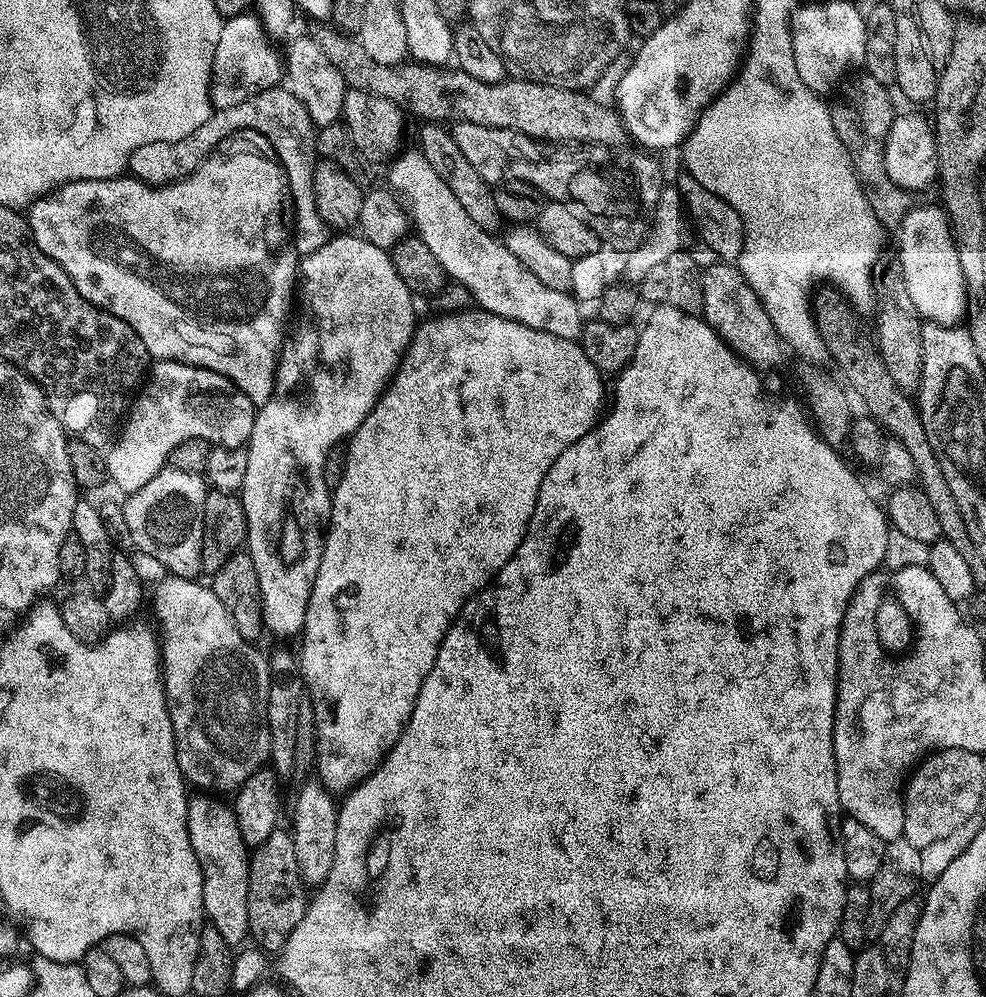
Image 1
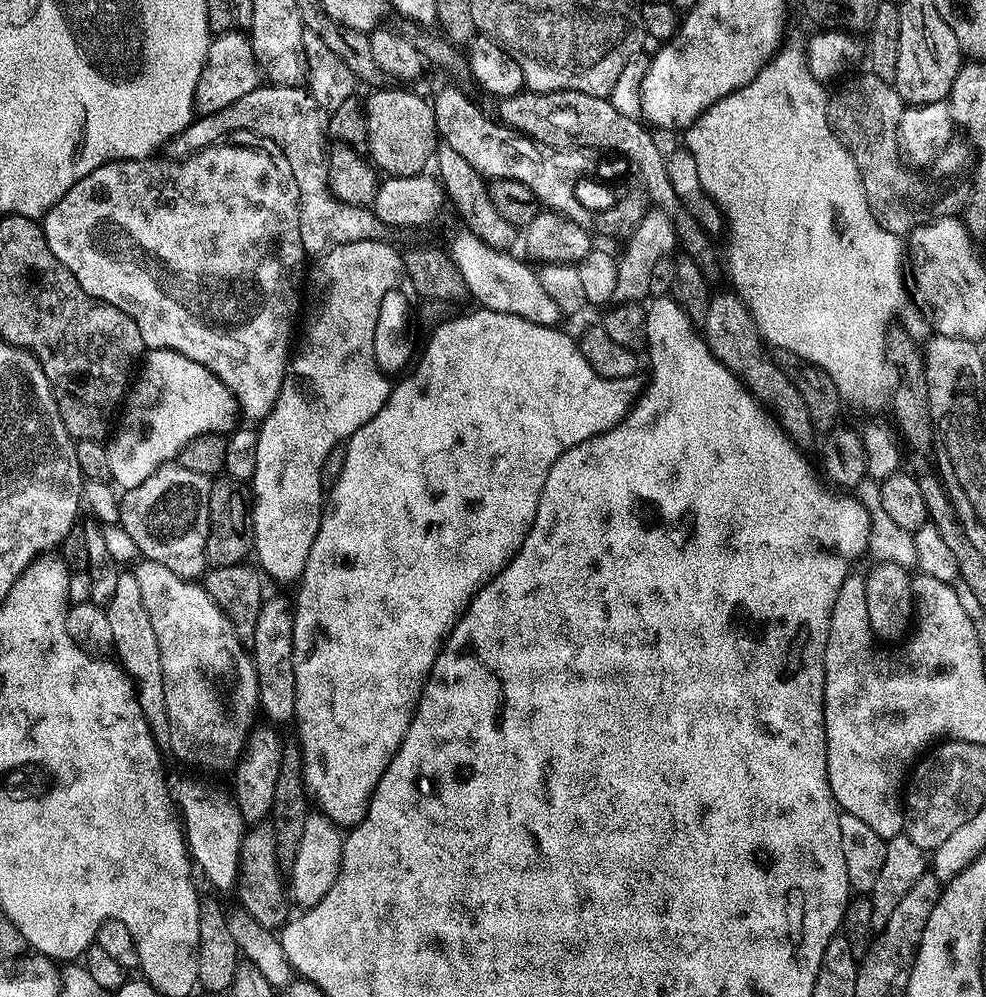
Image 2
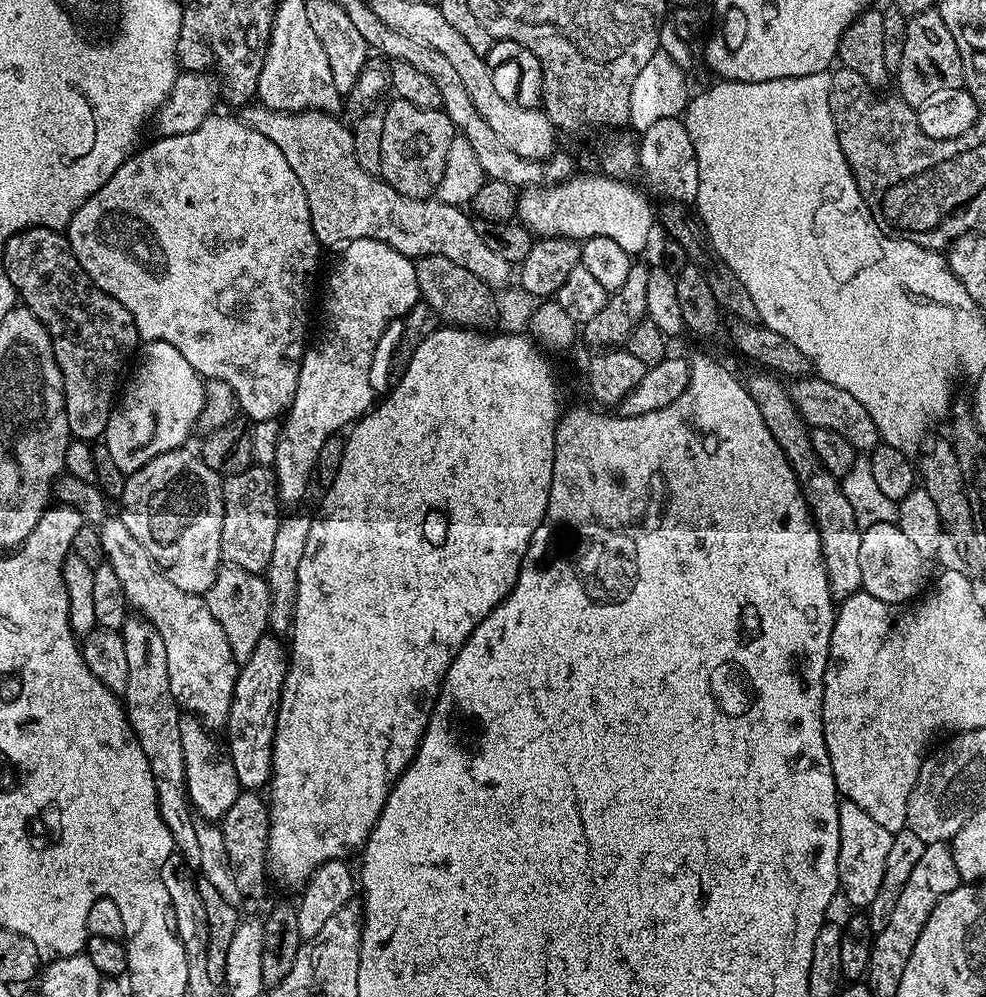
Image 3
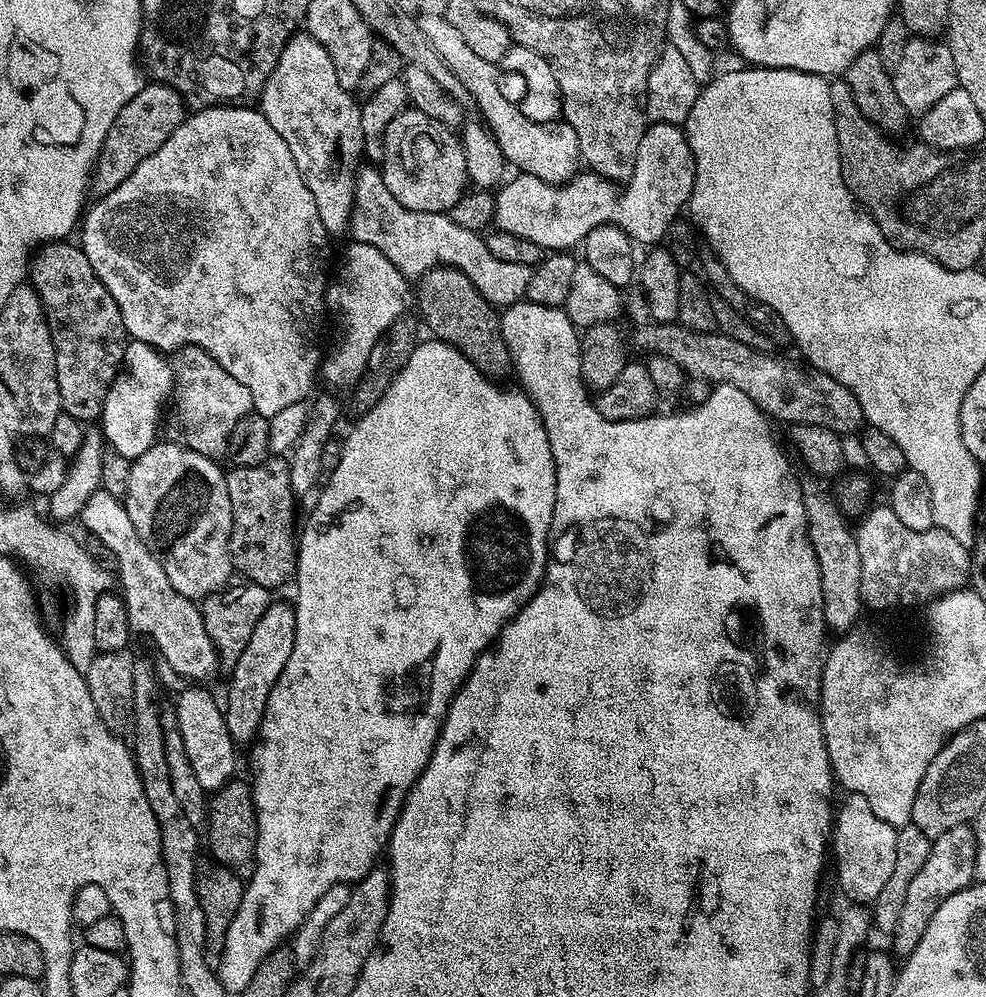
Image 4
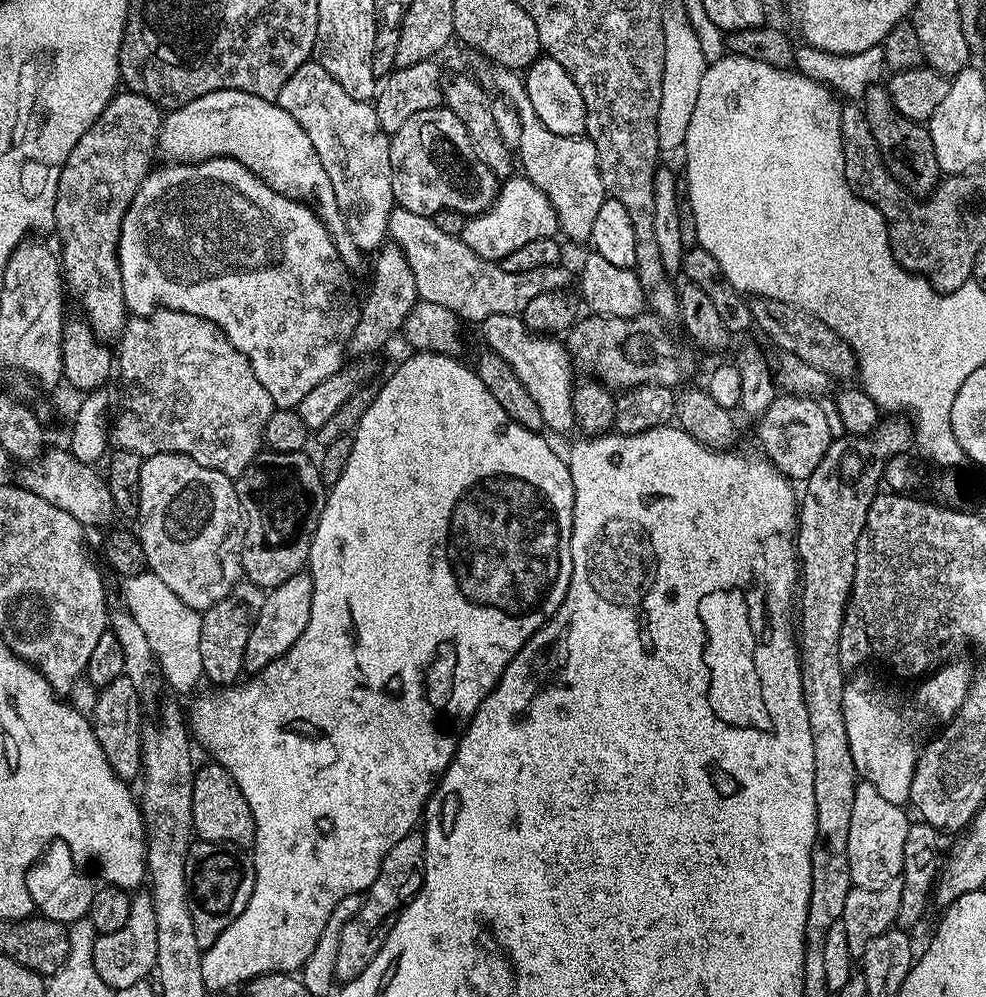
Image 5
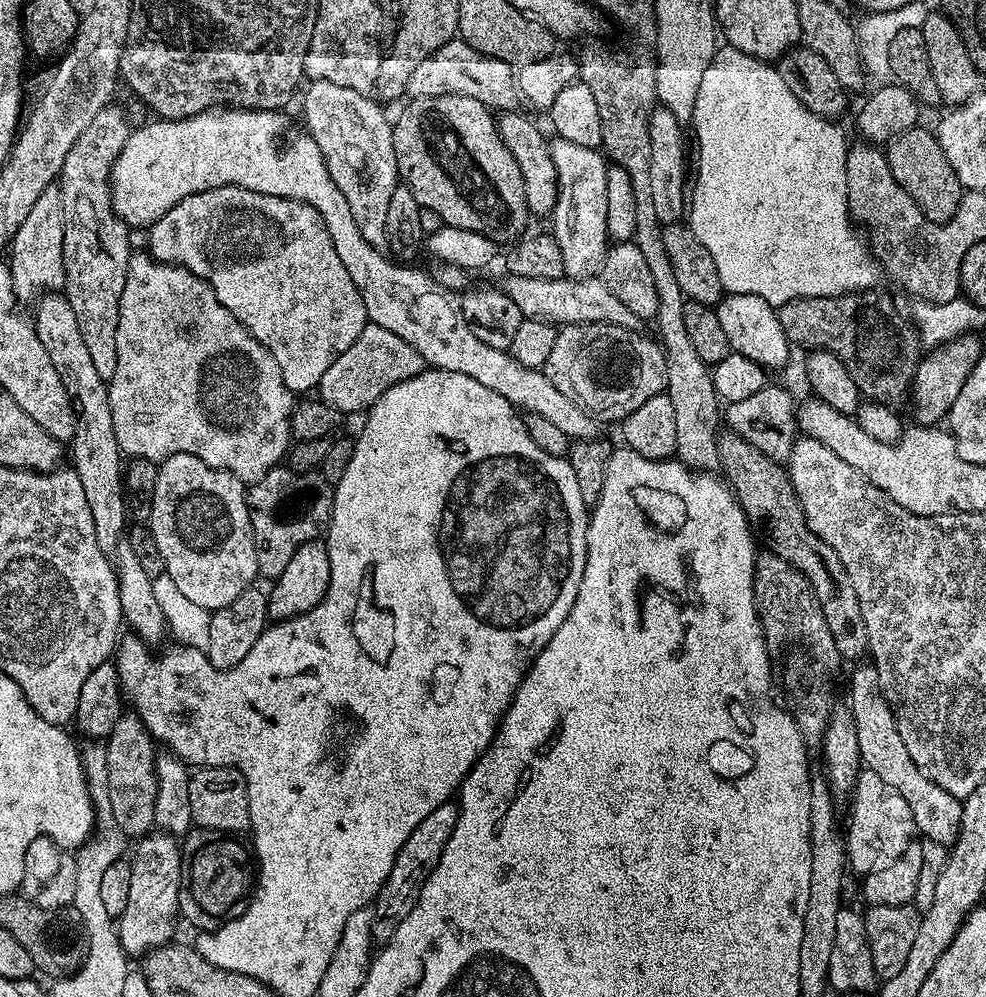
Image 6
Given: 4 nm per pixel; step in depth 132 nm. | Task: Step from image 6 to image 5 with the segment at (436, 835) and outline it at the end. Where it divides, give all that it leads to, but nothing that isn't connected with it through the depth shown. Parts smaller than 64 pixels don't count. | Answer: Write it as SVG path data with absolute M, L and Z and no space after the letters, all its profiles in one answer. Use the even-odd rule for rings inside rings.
M413 830L402 838L402 842L394 842L390 846L390 854L382 858L382 866L378 870L378 878L368 887L364 896L364 905L359 916L352 916L346 926L342 926L342 934L338 942L338 962L336 963L337 981L356 980L370 962L382 950L388 940L386 925L399 913L400 909L420 891L424 884L424 838L419 831Z

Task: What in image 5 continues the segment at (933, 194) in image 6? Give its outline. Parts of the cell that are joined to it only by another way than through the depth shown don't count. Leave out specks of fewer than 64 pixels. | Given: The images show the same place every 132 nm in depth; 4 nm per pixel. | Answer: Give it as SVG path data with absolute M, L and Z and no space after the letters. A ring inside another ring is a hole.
M884 86L867 88L862 97L862 107L866 122L870 126L870 134L874 134L874 142L882 154L882 162L888 167L888 173L913 196L917 198L931 197L942 179L942 173L938 166L938 158L934 158L934 142L930 138L927 127L919 120L911 120L898 114L898 110L892 104L892 95Z

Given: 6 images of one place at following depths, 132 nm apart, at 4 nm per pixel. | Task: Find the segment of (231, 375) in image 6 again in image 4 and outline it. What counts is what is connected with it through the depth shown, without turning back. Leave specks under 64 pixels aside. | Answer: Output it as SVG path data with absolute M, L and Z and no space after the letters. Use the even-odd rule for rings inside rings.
M200 348L179 349L170 365L175 376L174 395L170 401L172 432L176 435L173 437L191 452L223 457L228 451L228 439L234 426L253 411L250 390Z

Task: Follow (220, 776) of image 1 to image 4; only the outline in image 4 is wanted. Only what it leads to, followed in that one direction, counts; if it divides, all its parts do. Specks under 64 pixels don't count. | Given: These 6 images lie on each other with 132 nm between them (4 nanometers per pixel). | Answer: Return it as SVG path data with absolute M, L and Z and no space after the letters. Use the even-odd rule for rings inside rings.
M103 490L95 492L94 494L90 494L90 498L86 498L86 504L82 506L82 510L80 511L78 517L79 523L84 523L84 528L89 532L90 535L96 536L96 540L101 544L102 547L105 548L106 551L109 552L110 555L116 559L116 568L115 571L118 573L118 588L122 593L124 601L126 602L126 610L128 611L128 621L130 622L130 626L132 627L132 632L138 634L138 632L145 632L146 635L149 636L150 639L153 640L154 643L160 647L160 652L164 657L162 657L163 663L169 664L172 668L173 672L178 673L181 678L188 682L208 682L204 680L208 680L211 678L215 672L218 672L220 668L220 659L218 658L218 654L214 650L214 642L210 642L210 634L206 634L206 626L204 625L204 619L202 618L202 614L200 613L197 601L188 600L182 594L178 594L178 590L174 590L174 586L170 586L170 578L166 578L166 570L162 570L162 566L160 565L160 559L157 558L153 554L150 549L147 548L146 545L142 542L142 538L138 534L138 530L134 530L134 522L130 522L130 514L126 510L126 506L124 505L123 499L119 496L115 496L114 494L110 494L109 492L105 492Z

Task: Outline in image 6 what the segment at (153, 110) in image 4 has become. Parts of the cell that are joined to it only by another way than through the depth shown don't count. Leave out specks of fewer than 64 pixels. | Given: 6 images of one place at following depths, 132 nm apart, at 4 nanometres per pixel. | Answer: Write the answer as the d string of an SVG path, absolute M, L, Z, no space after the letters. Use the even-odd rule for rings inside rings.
M109 106L98 110L94 122L82 130L78 142L70 146L70 154L66 154L66 162L58 177L58 187L62 194L64 207L64 237L62 238L62 258L64 259L63 295L68 297L70 306L74 306L74 318L78 318L78 330L82 330L82 342L90 349L90 358L94 362L94 370L105 382L114 378L114 369L118 366L116 353L116 335L118 334L118 306L122 298L122 286L126 286L128 260L134 251L134 245L128 241L130 229L124 221L116 216L112 209L112 186L110 177L112 164L122 154L122 146L126 146L130 135L128 120L123 112Z

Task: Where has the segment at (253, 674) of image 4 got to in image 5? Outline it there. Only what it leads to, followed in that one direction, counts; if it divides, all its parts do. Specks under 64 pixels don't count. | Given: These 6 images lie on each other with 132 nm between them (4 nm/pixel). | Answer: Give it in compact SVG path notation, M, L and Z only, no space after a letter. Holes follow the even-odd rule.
M307 571L294 574L294 578L286 578L282 586L274 586L265 595L262 602L262 614L254 622L254 630L250 630L250 638L246 641L244 655L244 672L255 674L261 672L274 658L282 658L298 638L302 638L302 630L306 630L306 622L310 622L310 606L314 602L314 582Z

